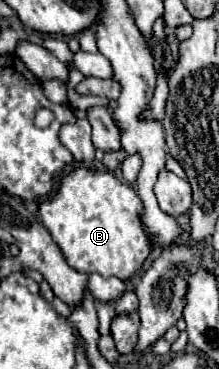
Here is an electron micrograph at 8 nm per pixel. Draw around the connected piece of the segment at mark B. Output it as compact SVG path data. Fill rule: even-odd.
M77 166L63 176L59 190L49 200L39 204L39 218L41 218L43 226L49 230L55 244L61 248L61 252L71 268L75 268L77 272L83 272L83 274L99 272L103 278L117 276L121 280L127 280L141 268L141 264L145 262L145 258L151 252L149 236L143 230L143 224L139 218L141 210L143 210L141 198L129 184L121 182L117 176L113 176L107 170Z

